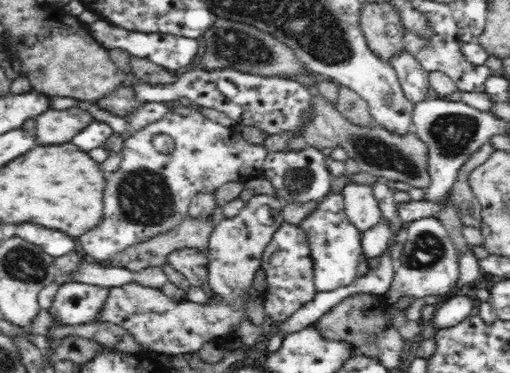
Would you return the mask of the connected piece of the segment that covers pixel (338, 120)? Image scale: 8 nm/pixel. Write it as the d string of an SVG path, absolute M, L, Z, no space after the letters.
M315 87L311 91L315 105L310 122L302 134L306 145L319 150L341 145L347 155L357 162L361 172L383 177L385 180L403 181L413 188L423 190L430 184L429 146L413 130L403 134L394 133L379 122L374 122L371 127L357 126L333 105L329 105Z

